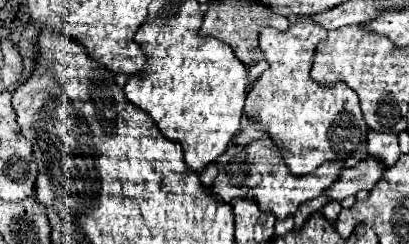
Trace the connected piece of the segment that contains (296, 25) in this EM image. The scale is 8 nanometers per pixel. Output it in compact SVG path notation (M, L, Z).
M295 16L285 32L263 26L259 46L269 62L269 70L255 80L245 102L245 114L257 118L271 140L283 148L285 164L297 176L311 174L327 160L341 160L345 166L355 166L367 156L369 128L357 94L345 82L321 86L311 78L313 50L321 40L325 40L325 30L311 16Z

